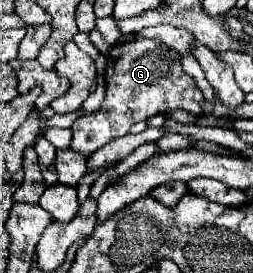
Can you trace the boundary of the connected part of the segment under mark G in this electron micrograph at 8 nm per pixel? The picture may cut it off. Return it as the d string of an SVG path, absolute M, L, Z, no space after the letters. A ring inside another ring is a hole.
M156 38L128 40L112 46L106 58L106 100L100 110L90 116L80 116L72 124L72 150L90 156L110 140L124 136L134 122L146 120L154 114L164 114L176 108L182 108L192 116L202 114L202 92L196 88L194 80L184 74L180 66L180 54L172 52L164 42Z

